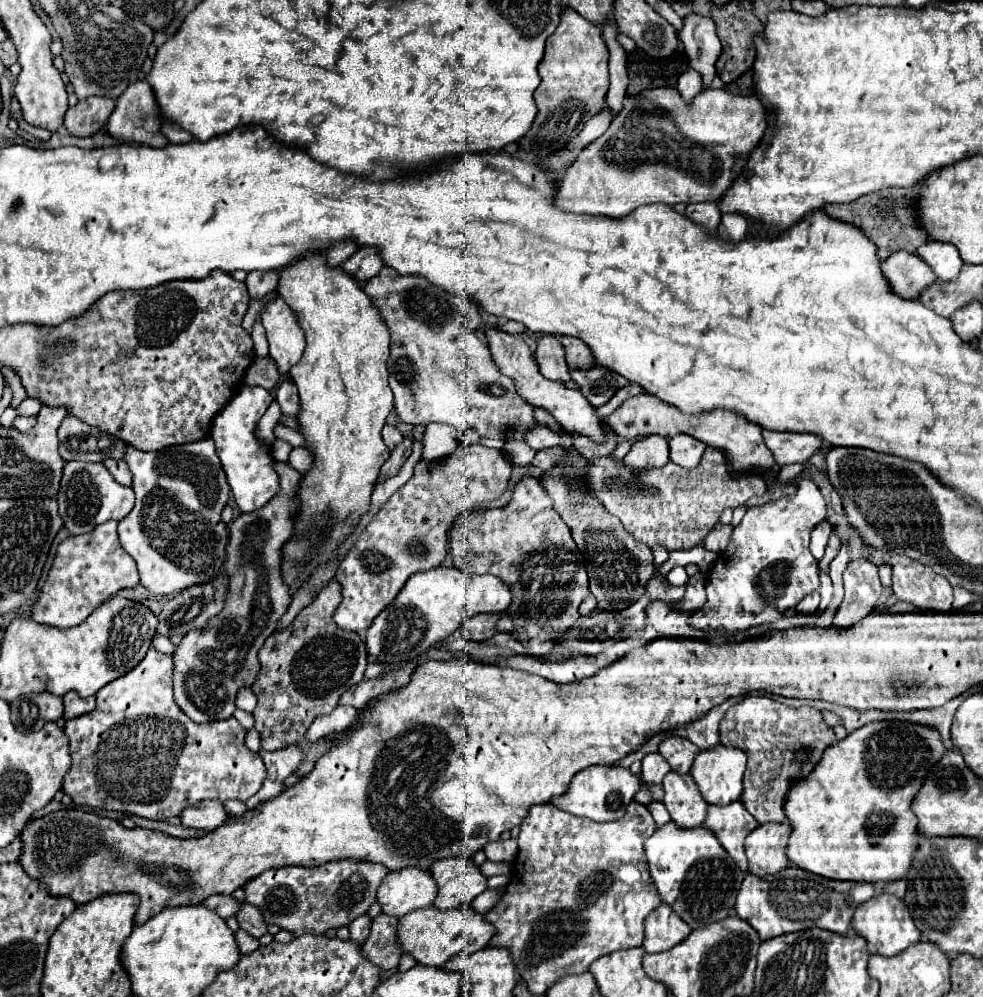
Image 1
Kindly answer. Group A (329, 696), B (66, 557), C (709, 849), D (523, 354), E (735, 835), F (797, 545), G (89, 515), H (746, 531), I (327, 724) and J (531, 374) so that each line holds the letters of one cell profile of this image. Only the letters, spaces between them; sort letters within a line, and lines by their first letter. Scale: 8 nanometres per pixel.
A
B
C
D J
E
F H
G
I

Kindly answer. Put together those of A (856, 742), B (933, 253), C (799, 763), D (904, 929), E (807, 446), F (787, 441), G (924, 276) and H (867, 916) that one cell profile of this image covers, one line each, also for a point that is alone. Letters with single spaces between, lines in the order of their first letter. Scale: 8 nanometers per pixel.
A
B
C
D H
E F
G

